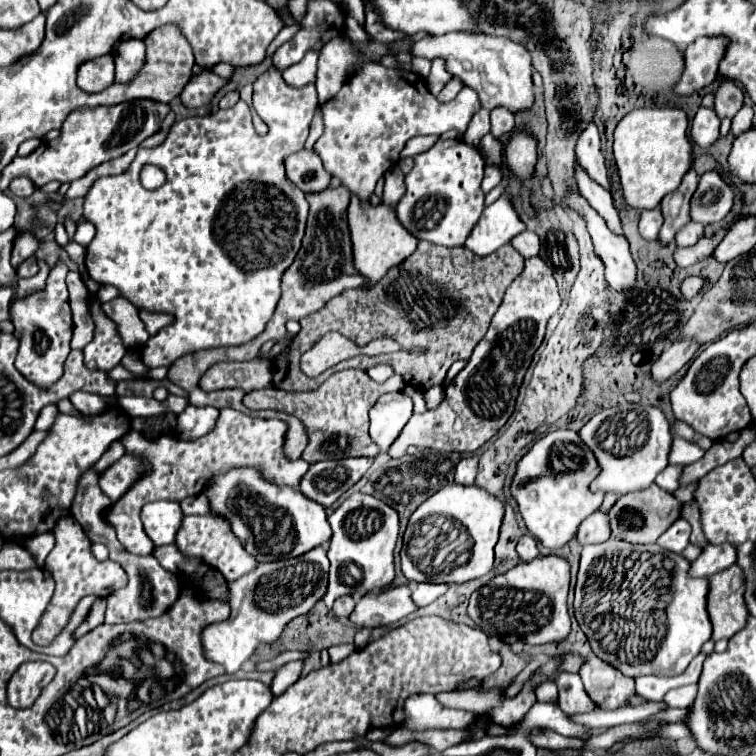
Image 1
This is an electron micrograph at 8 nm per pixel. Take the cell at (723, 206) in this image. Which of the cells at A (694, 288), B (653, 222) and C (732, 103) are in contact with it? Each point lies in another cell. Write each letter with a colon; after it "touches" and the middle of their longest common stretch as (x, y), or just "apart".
A: apart
B: apart
C: apart

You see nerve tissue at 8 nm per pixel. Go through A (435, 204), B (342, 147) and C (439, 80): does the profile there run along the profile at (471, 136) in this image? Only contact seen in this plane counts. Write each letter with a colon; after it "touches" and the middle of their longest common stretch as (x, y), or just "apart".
A: touches (468, 143)
B: touches (470, 121)
C: apart

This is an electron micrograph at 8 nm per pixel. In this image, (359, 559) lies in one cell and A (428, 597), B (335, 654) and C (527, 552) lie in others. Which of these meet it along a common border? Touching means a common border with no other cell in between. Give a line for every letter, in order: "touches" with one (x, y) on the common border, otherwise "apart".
A: apart
B: apart
C: apart

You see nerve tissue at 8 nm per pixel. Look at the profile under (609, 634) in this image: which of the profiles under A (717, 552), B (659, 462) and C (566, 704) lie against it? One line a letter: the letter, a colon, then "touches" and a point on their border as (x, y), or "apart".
A: touches (693, 576)
B: apart
C: apart

